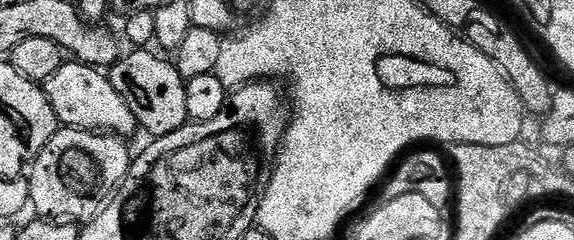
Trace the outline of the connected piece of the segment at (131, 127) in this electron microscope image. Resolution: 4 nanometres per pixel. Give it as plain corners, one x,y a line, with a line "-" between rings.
65,62
42,87
57,121
65,128
80,128
83,132
103,132
121,138
129,138
138,132
138,125
130,106
118,90
108,81
101,69
90,64

